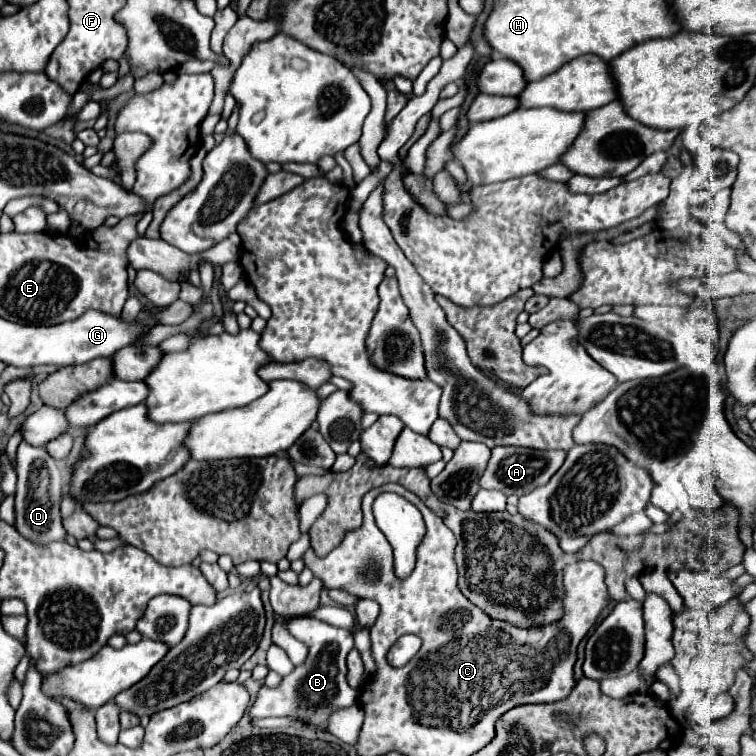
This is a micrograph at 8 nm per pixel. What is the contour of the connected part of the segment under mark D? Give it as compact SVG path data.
M19 443L17 447L17 491L15 491L15 529L33 543L53 543L65 541L67 531L61 525L59 503L63 477L55 461L47 455L43 447L31 447L29 443Z

